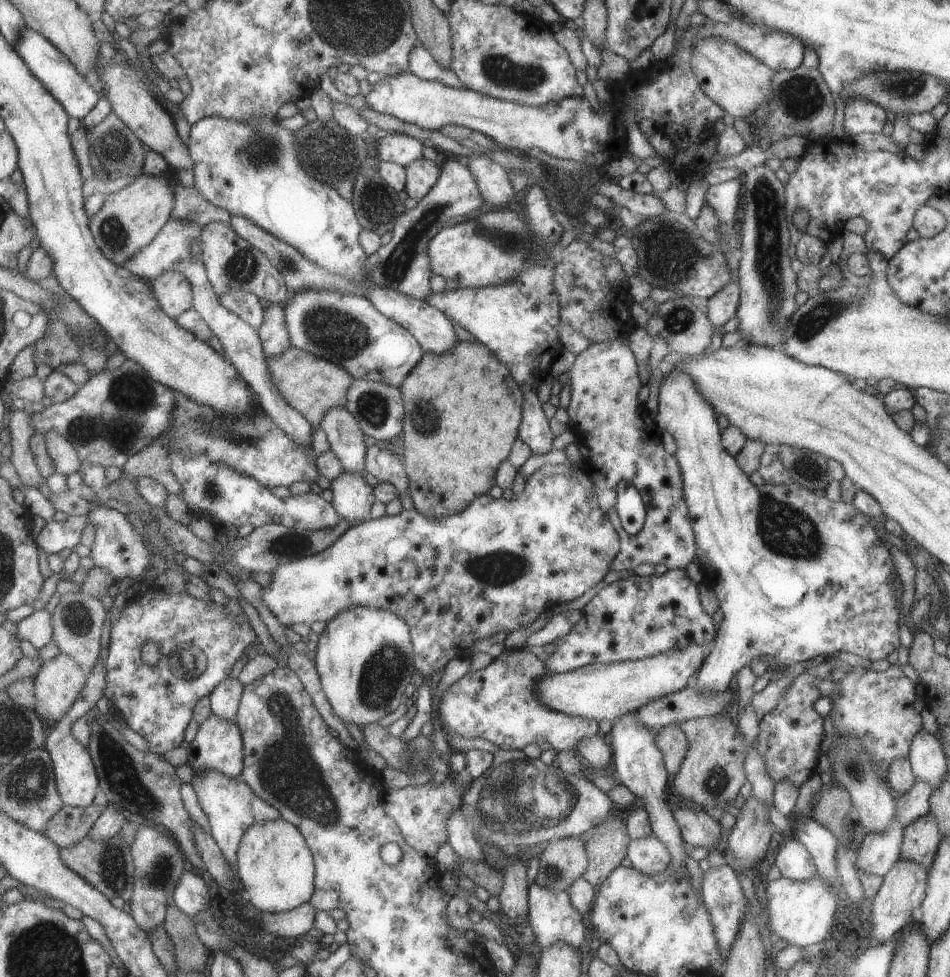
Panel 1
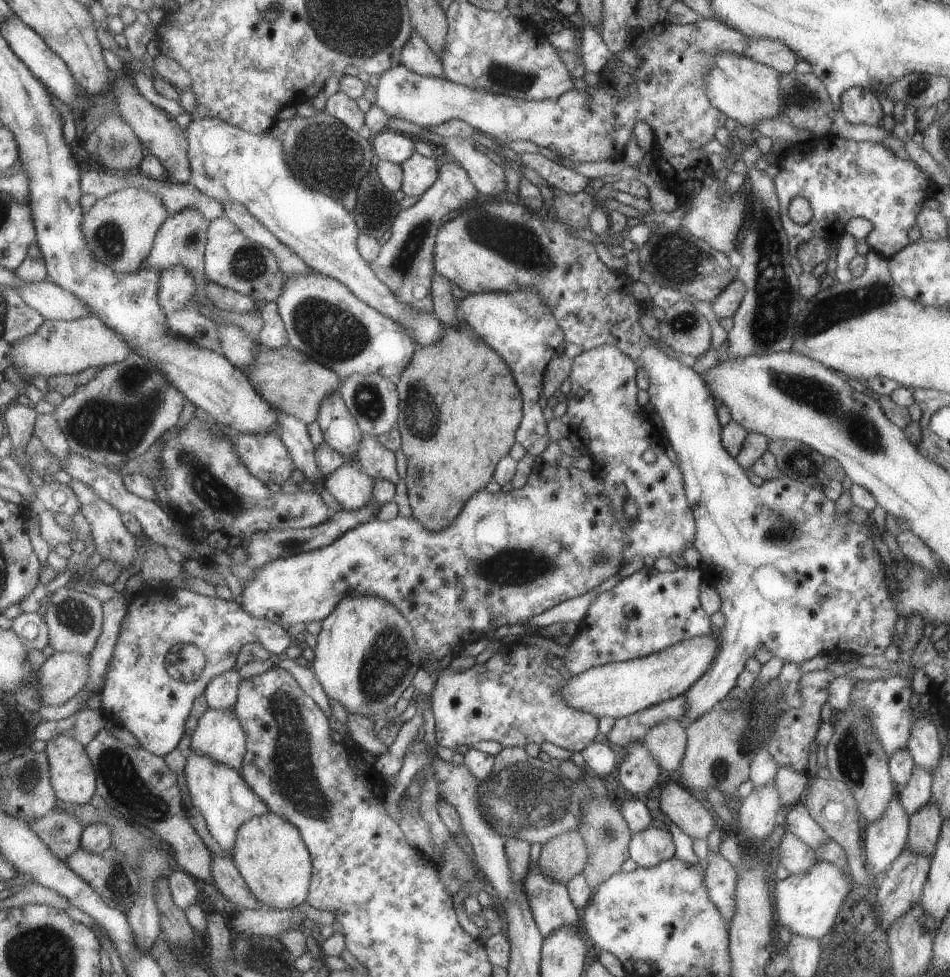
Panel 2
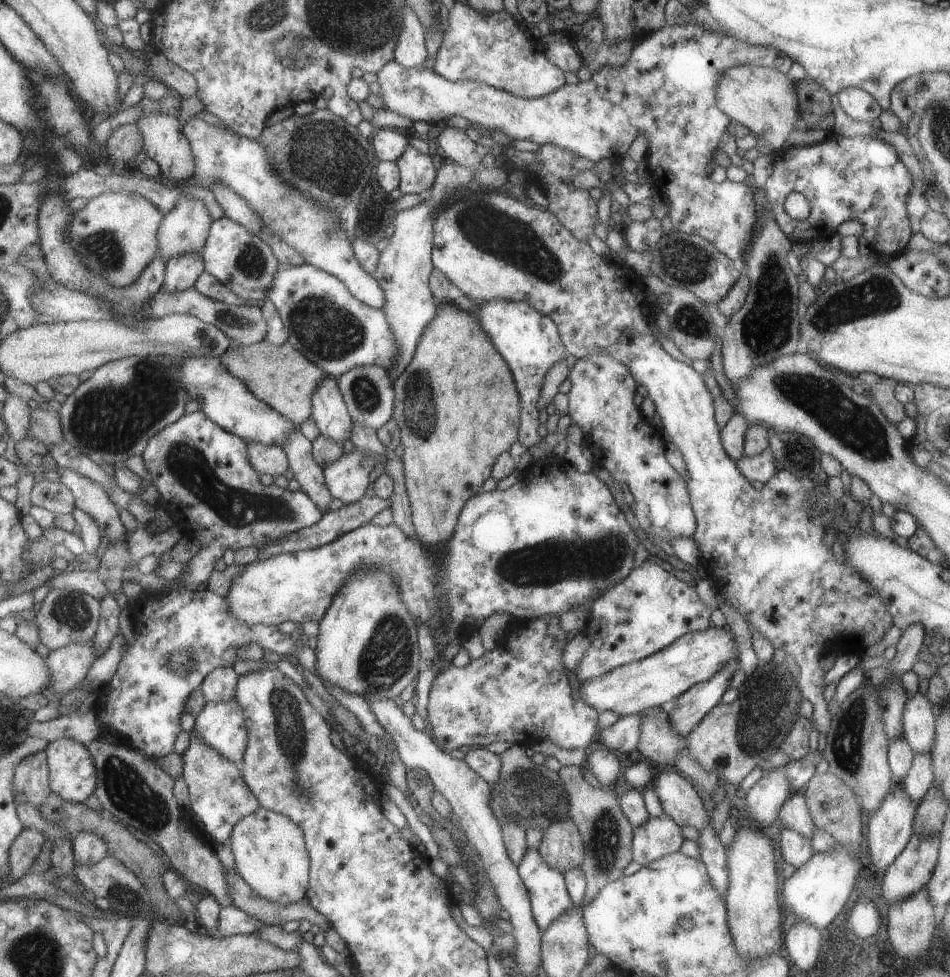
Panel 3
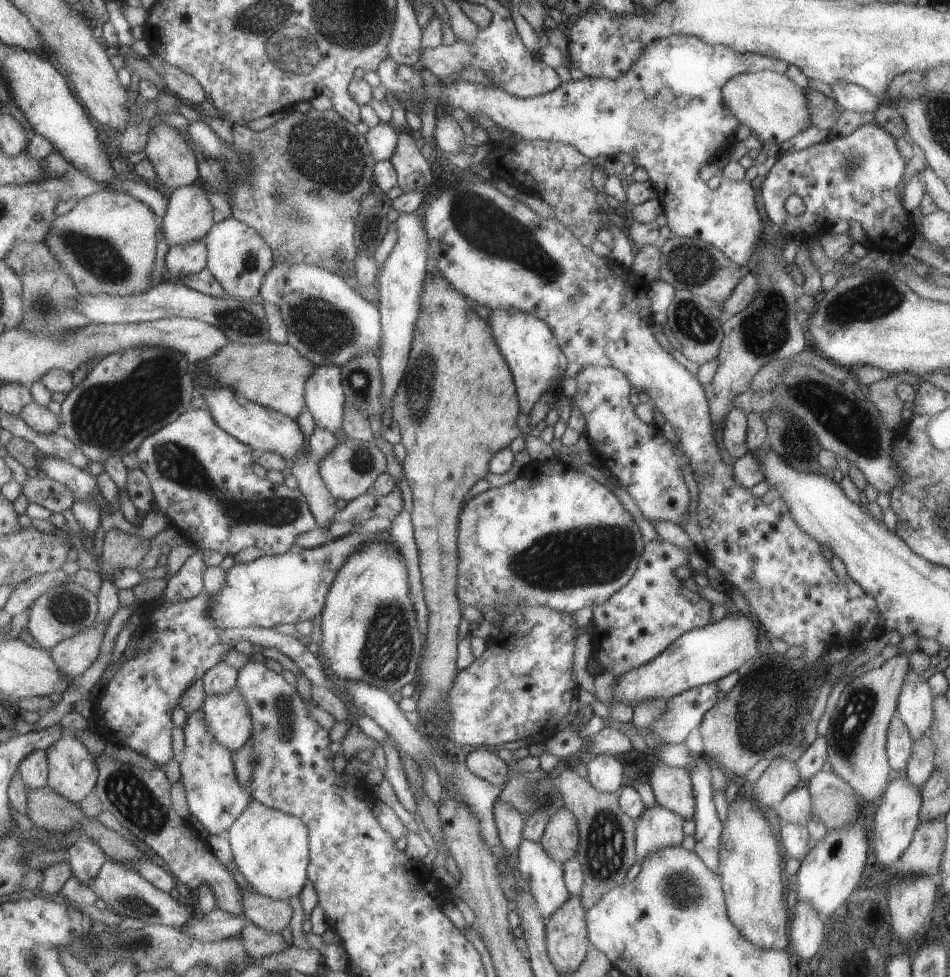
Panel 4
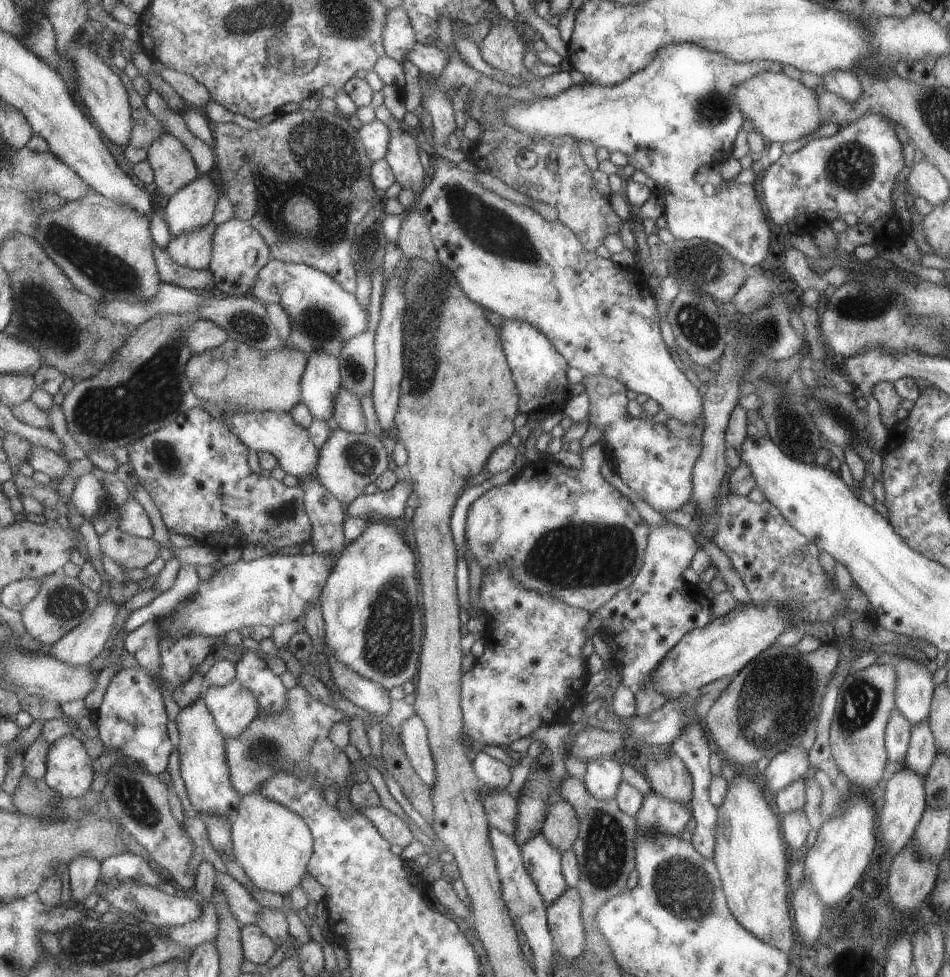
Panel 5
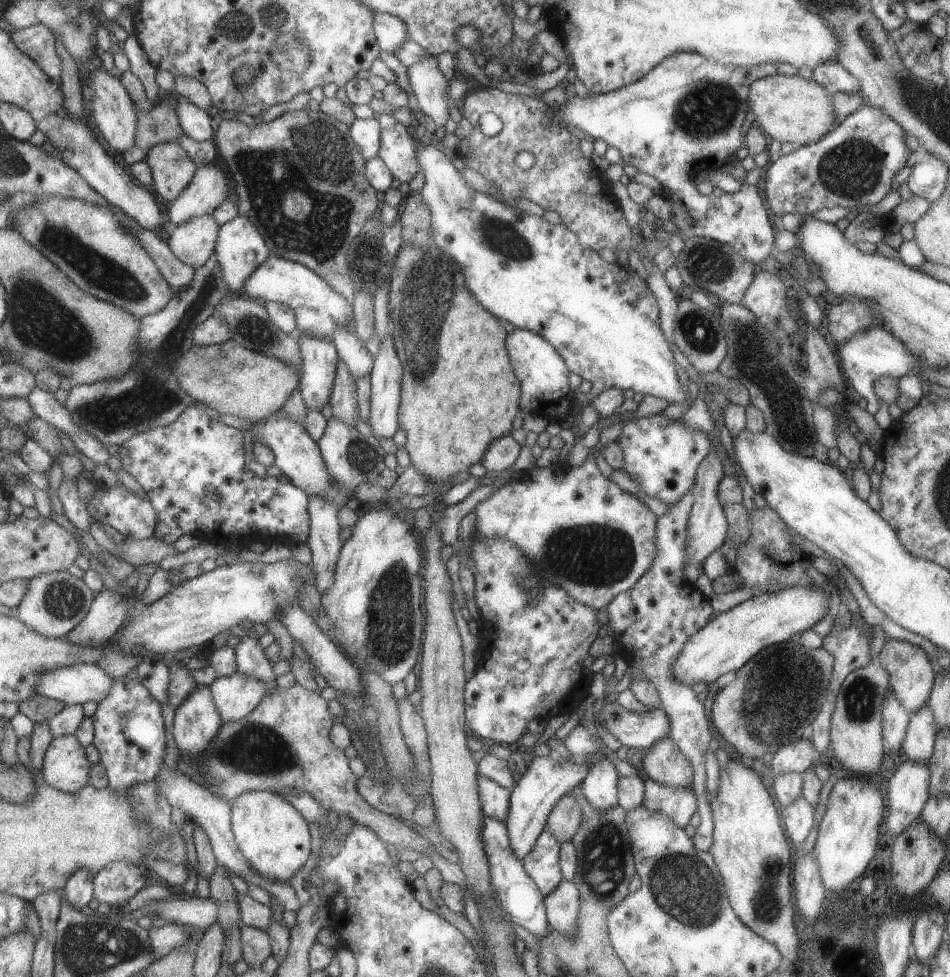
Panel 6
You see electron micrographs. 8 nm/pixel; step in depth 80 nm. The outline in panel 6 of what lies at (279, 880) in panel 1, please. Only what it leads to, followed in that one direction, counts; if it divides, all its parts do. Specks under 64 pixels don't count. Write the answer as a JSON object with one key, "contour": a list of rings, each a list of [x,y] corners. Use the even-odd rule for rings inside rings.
{"contour":[[[247,791],[231,804],[237,842],[253,868],[264,877],[290,881],[310,855],[307,822],[301,812],[275,791]]]}

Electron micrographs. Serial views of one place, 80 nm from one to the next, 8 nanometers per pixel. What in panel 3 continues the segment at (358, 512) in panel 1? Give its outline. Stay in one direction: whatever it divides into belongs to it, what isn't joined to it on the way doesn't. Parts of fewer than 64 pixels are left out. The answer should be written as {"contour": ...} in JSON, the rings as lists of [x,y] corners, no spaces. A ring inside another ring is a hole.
{"contour":[[[353,445],[326,467],[322,467],[325,486],[332,498],[349,504],[369,493],[369,474],[377,466],[378,458],[373,453]]]}

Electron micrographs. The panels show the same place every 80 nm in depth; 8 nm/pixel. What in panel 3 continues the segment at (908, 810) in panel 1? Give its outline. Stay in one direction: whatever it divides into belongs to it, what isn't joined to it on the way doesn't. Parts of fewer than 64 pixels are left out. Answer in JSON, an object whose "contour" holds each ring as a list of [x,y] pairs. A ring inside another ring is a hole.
{"contour":[[[928,752],[914,753],[911,766],[902,778],[900,785],[907,796],[918,804],[925,791],[934,782],[932,758]]]}

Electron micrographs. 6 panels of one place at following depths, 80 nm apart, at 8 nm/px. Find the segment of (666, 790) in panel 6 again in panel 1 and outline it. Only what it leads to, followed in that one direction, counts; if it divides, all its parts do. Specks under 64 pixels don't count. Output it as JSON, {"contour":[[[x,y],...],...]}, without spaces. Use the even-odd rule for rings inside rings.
{"contour":[[[653,833],[643,838],[630,839],[626,855],[631,866],[646,875],[658,873],[670,862],[670,854],[665,843]]]}

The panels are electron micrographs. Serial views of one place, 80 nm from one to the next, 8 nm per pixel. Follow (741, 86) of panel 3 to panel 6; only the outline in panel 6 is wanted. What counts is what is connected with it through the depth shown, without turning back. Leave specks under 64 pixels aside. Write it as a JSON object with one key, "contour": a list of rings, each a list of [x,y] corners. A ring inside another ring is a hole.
{"contour":[[[769,75],[753,81],[748,86],[745,104],[753,113],[753,123],[770,140],[789,142],[796,147],[816,143],[829,134],[836,122],[832,96],[815,81],[799,75]]]}

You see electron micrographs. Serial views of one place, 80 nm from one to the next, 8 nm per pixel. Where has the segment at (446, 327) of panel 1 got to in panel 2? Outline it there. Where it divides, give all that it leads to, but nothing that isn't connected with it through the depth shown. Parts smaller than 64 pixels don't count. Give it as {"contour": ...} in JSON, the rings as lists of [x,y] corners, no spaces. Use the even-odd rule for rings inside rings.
{"contour":[[[221,119],[192,120],[186,128],[189,139],[190,160],[192,161],[192,183],[201,192],[211,198],[220,200],[222,203],[239,201],[242,202],[255,218],[258,218],[277,238],[296,252],[301,260],[315,273],[334,278],[344,284],[355,296],[368,304],[371,308],[394,320],[401,328],[405,327],[412,332],[418,346],[428,345],[435,342],[442,335],[443,324],[431,313],[415,313],[400,303],[393,293],[375,276],[369,264],[358,252],[356,247],[357,234],[353,218],[345,212],[345,208],[331,198],[309,190],[303,186],[301,180],[295,178],[284,154],[282,140],[276,139],[270,132],[261,134],[250,133],[242,128],[227,124]]]}

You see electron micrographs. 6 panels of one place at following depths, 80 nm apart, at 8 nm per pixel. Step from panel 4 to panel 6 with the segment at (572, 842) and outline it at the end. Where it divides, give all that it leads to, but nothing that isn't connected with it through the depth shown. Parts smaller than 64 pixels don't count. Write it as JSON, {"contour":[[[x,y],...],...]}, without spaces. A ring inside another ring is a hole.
{"contour":[[[571,792],[561,795],[546,820],[546,828],[560,844],[571,841],[581,822],[581,809]]]}

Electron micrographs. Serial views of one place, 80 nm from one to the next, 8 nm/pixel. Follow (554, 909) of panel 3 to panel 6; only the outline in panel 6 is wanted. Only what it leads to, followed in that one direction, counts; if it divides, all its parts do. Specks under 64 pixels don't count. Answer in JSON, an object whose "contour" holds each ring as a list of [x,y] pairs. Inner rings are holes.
{"contour":[[[545,828],[537,836],[531,852],[528,852],[521,861],[524,871],[543,897],[547,896],[563,879],[558,863],[559,847],[560,842],[557,842],[550,830]]]}

